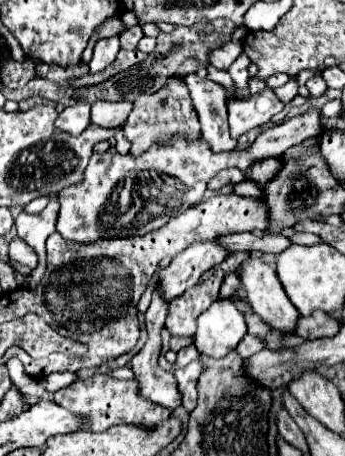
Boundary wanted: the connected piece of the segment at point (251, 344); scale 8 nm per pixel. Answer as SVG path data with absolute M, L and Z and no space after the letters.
M245 335L243 341L239 343L237 347L237 353L241 355L241 359L247 359L249 355L255 355L257 351L265 349L265 345L261 345L261 341L257 337L251 337L251 335Z

